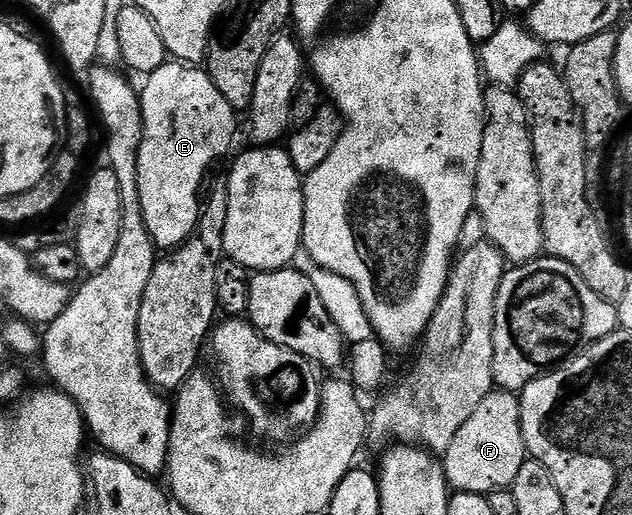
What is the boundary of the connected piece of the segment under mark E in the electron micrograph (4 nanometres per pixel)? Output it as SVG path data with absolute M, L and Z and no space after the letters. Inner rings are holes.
M167 62L144 80L145 89L142 87L139 92L141 121L145 124L137 163L139 198L154 245L172 250L195 230L203 207L201 183L209 167L228 154L237 132L238 113L219 94L204 67Z

